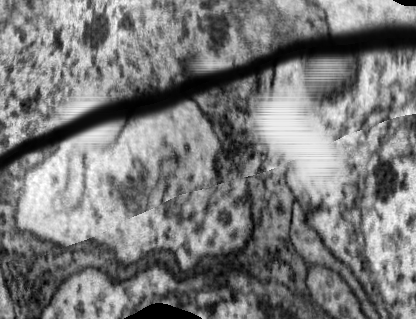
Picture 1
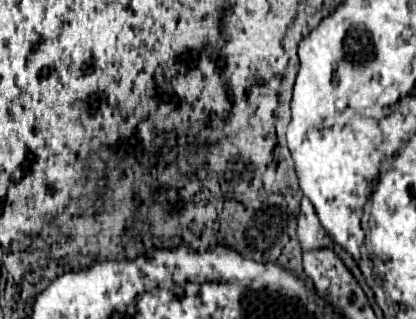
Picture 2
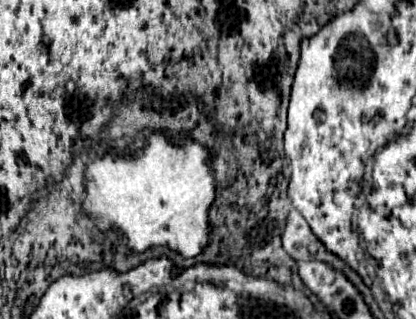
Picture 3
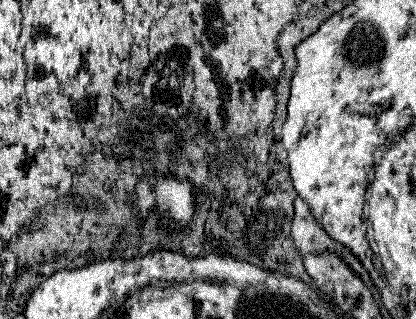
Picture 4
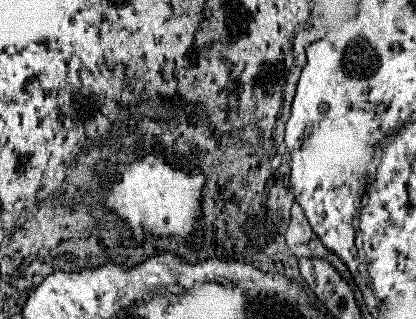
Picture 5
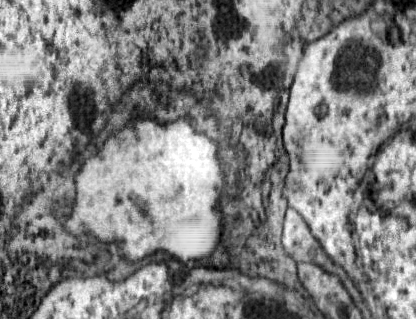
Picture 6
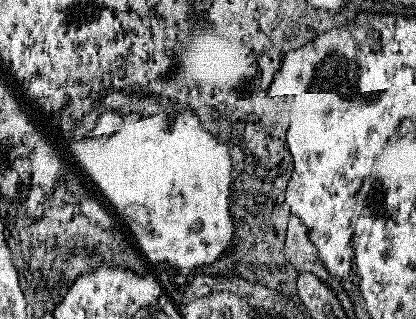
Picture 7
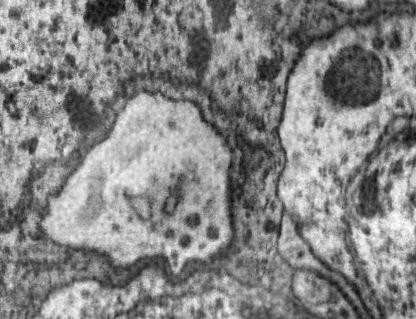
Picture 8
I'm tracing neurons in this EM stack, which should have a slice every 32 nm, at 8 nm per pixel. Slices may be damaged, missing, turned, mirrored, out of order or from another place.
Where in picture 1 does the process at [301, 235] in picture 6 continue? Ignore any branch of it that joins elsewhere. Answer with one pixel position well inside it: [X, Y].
[302, 238]

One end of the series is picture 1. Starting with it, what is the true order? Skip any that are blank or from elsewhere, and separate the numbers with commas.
1, 8, 7, 6, 3, 5, 4, 2

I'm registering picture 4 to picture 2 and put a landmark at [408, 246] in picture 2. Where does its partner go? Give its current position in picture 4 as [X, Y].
[414, 239]

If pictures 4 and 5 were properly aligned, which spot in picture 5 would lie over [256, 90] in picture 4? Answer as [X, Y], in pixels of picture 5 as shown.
[267, 86]

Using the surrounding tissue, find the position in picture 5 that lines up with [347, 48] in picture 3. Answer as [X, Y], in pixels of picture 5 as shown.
[352, 53]

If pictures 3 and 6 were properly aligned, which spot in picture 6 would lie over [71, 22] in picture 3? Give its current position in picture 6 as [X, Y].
[72, 17]

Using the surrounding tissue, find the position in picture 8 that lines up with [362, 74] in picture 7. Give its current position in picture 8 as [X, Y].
[382, 68]

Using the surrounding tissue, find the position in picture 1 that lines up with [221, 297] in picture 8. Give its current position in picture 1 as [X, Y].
[237, 291]

